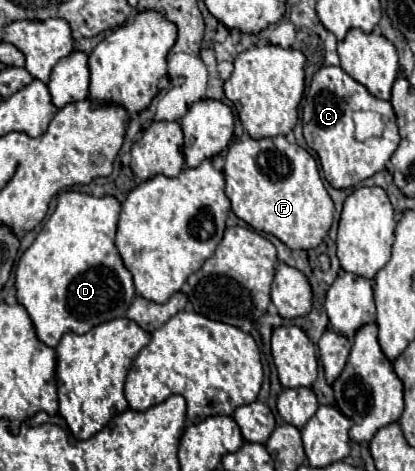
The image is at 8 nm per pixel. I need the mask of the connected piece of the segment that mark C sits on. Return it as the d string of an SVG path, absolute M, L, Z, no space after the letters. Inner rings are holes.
M321 67L305 95L305 107L303 107L303 135L305 141L315 153L319 155L325 179L335 187L335 189L347 189L355 187L363 179L375 175L377 171L385 169L389 165L389 159L393 151L399 145L399 129L397 129L397 119L391 101L379 99L369 93L367 87L363 87L359 81L349 77L341 67ZM353 111L373 111L383 115L385 127L379 135L357 143L353 137L355 125L351 119Z

